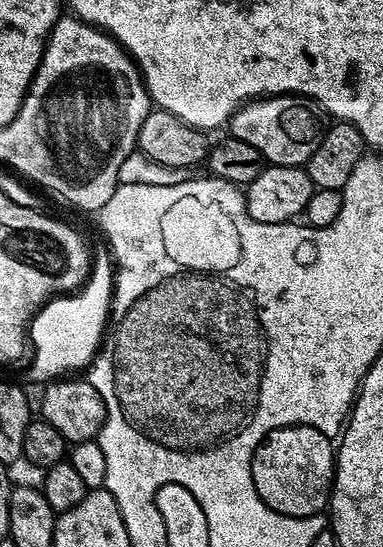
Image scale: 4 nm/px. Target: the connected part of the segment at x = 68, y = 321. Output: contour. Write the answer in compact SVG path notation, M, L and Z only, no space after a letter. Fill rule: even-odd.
M99 242L93 248L91 270L87 273L83 287L70 294L57 296L43 305L31 322L29 344L32 349L35 347L35 357L27 368L27 376L33 383L42 385L56 378L78 373L75 372L78 368L86 369L90 365L105 335L114 291L113 257L106 243Z

